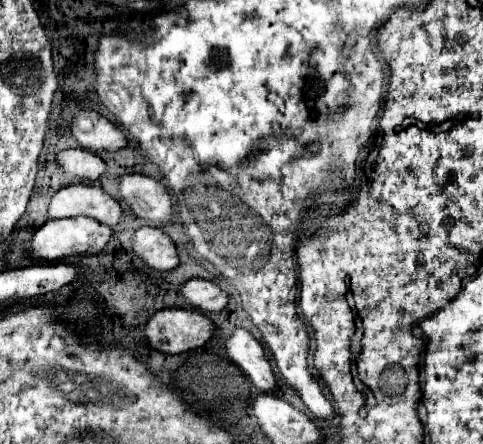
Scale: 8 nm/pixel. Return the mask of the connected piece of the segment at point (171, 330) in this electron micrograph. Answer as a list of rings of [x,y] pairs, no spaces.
[[[164,308],[146,324],[146,338],[152,348],[166,354],[182,354],[204,346],[214,336],[216,326],[198,310]]]

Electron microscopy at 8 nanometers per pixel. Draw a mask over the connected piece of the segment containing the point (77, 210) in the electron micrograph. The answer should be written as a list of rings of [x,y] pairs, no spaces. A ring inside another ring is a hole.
[[[66,186],[58,190],[50,202],[50,218],[92,216],[102,224],[116,226],[122,216],[122,206],[116,198],[106,194],[98,186]]]

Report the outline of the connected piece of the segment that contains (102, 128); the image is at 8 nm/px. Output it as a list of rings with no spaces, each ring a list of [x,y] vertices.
[[[78,110],[72,116],[70,130],[74,138],[80,142],[80,146],[92,152],[114,152],[128,146],[128,138],[124,136],[124,132],[94,110]]]

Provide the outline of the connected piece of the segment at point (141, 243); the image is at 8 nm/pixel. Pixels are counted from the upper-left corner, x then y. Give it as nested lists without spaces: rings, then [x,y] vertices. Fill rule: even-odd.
[[[140,228],[134,234],[134,254],[154,270],[174,270],[180,264],[176,244],[160,228]]]

